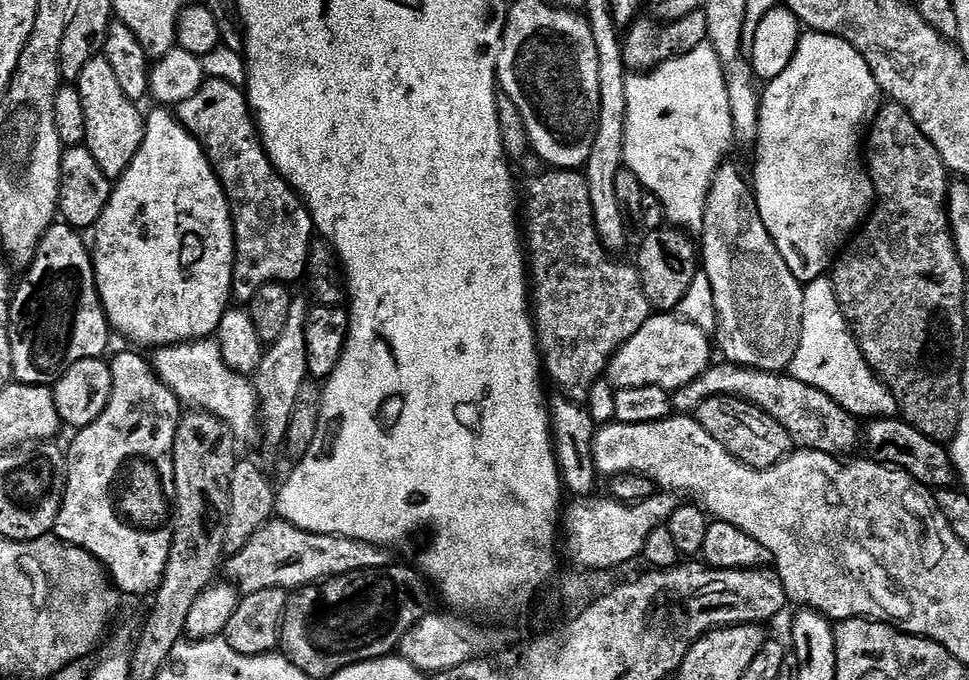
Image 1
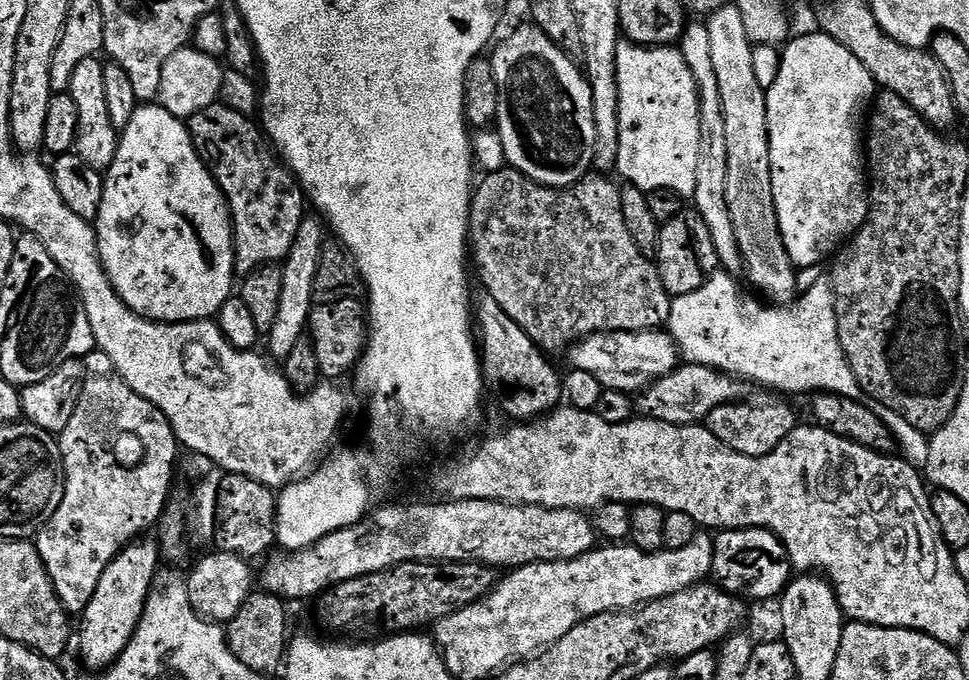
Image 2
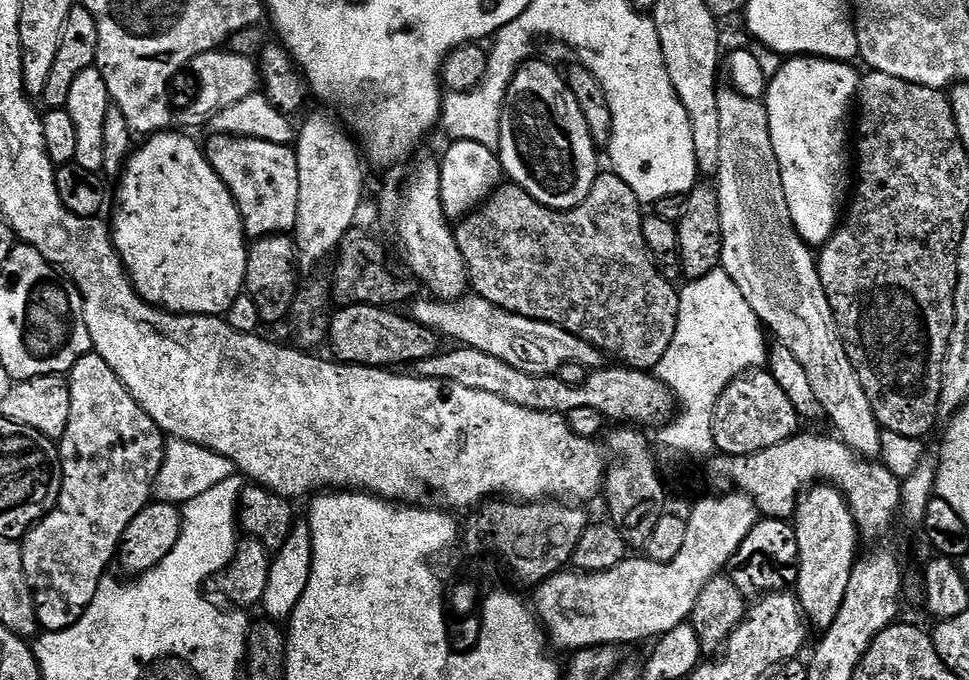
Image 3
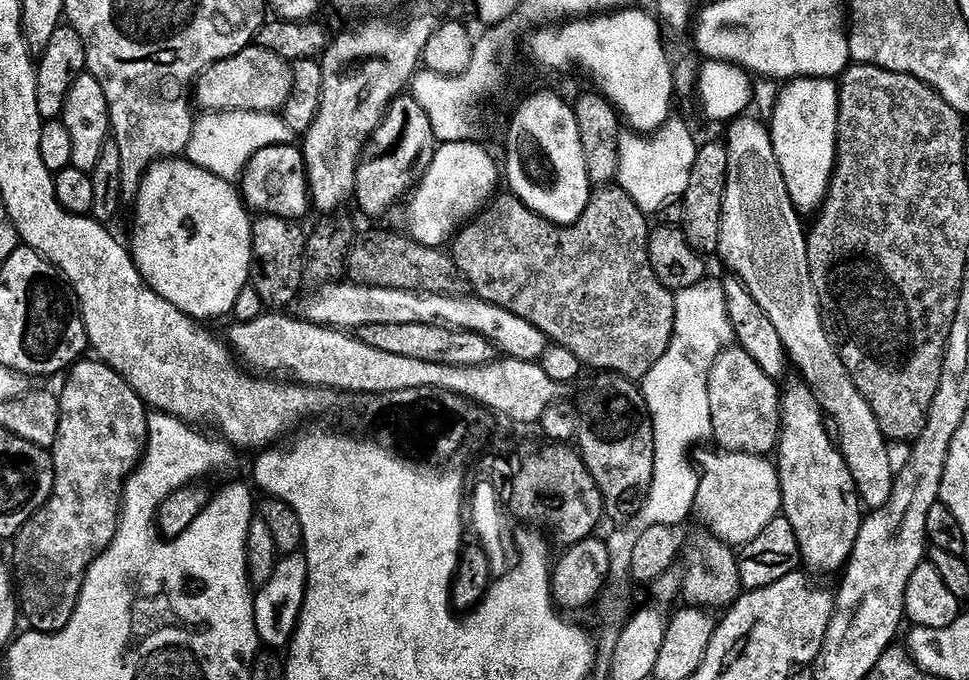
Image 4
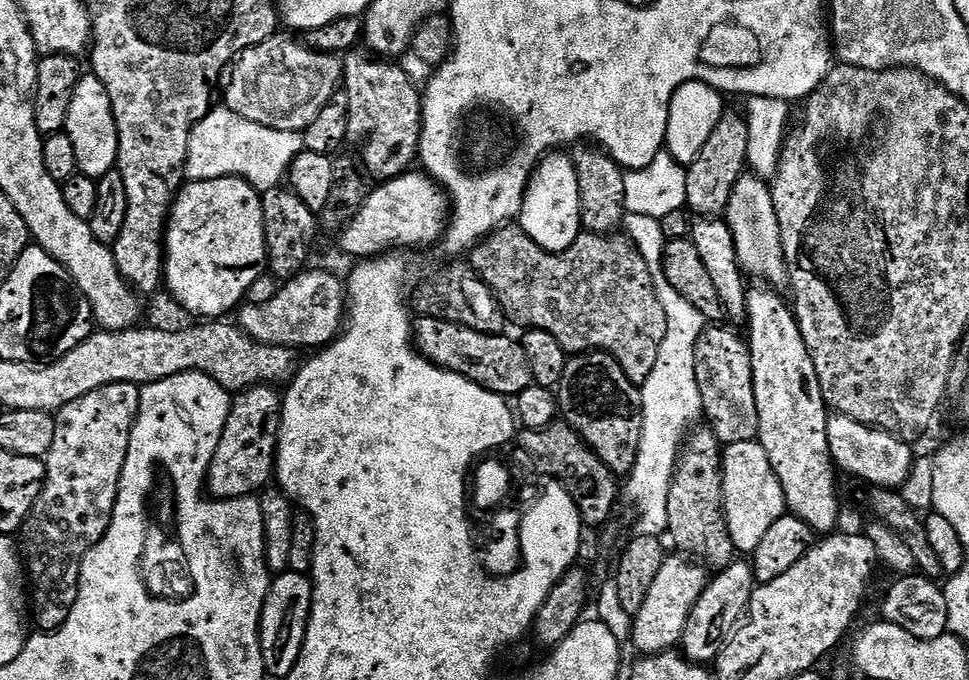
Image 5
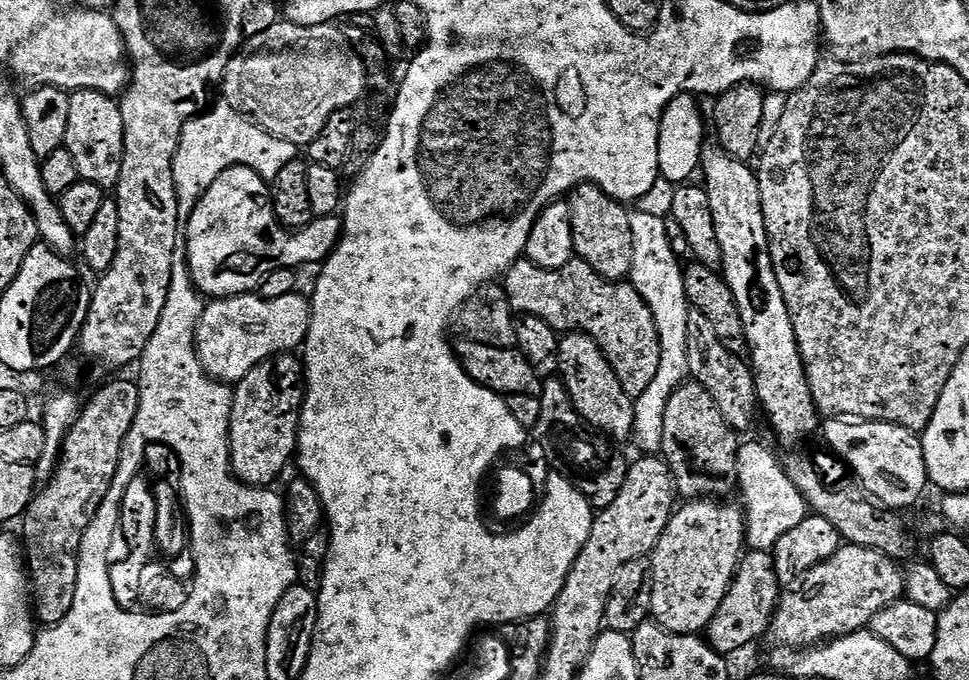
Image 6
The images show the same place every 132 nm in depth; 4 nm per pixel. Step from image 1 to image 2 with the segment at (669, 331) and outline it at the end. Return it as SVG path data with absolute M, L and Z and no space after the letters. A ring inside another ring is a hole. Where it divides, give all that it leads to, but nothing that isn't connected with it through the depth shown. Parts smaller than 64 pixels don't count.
M633 330L631 332L598 332L594 336L588 336L571 349L571 367L578 370L586 370L586 374L594 374L594 378L598 378L600 385L609 392L639 394L648 385L655 382L655 380L660 380L664 376L670 375L678 367L678 349L676 343L674 343L667 331L656 331L660 332L640 332Z

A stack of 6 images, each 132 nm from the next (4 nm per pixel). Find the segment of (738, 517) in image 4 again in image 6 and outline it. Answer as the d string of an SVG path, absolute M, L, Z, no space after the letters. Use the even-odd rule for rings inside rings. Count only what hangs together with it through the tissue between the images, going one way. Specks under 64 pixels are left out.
M741 443L738 454L738 488L748 499L746 504L746 544L752 550L775 549L778 538L810 514L808 503L802 498L798 486L790 482L783 463L764 444Z

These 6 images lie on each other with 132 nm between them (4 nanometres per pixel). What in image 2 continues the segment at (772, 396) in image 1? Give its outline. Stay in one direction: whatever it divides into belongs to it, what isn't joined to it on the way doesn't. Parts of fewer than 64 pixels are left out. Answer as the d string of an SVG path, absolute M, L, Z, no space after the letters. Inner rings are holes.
M685 363L670 375L655 380L638 396L638 412L641 417L684 428L687 424L699 425L707 421L708 415L718 406L740 402L745 399L749 385L739 378L733 378L716 368L706 368L701 364Z

